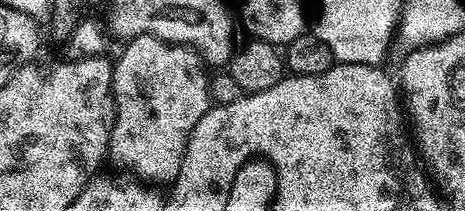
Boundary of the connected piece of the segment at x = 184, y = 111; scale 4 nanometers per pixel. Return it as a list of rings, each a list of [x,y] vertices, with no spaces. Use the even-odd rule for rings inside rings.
[[[148,33],[131,38],[125,45],[128,46],[121,51],[120,58],[115,58],[112,66],[112,98],[116,101],[116,118],[108,140],[107,160],[113,161],[118,168],[133,173],[136,176],[133,178],[141,182],[167,186],[176,180],[182,167],[186,143],[198,119],[202,119],[202,115],[206,115],[210,108],[209,74],[204,73],[206,65],[200,54],[187,45],[174,45]]]

